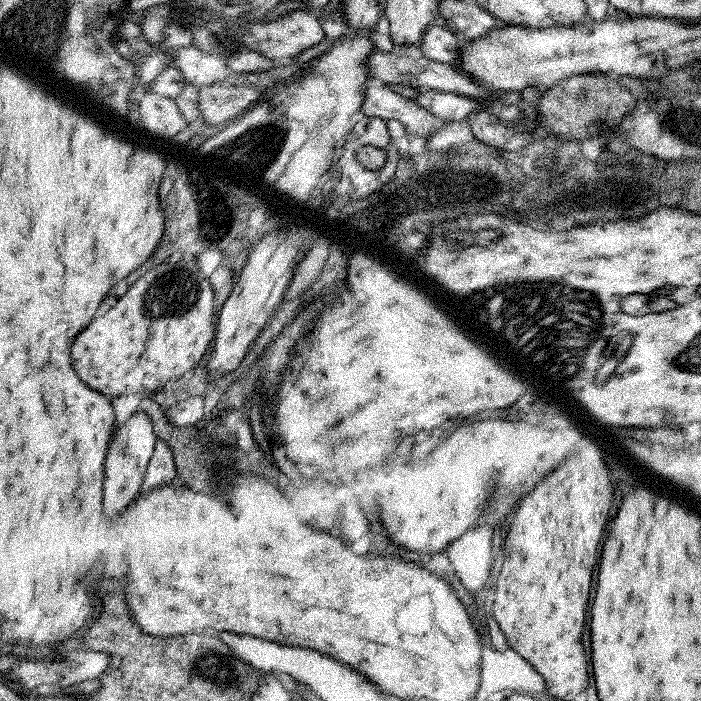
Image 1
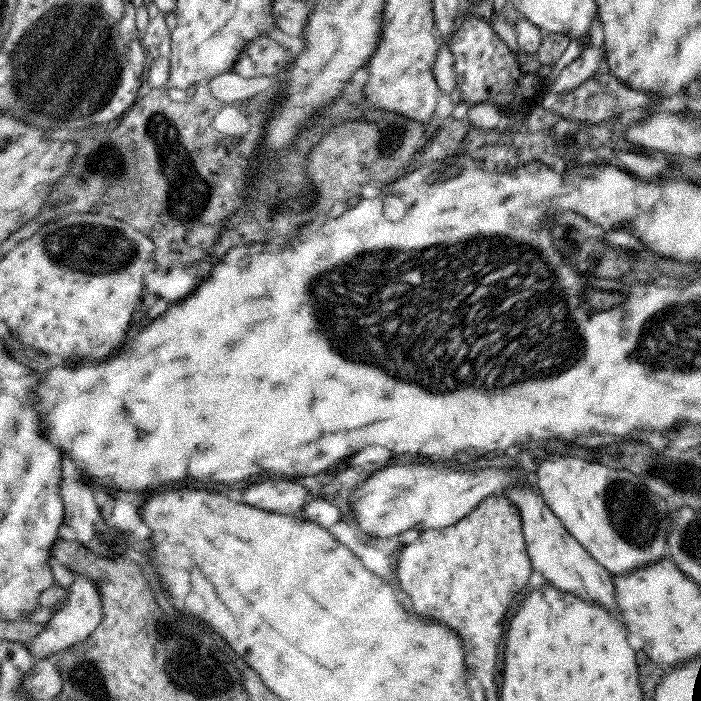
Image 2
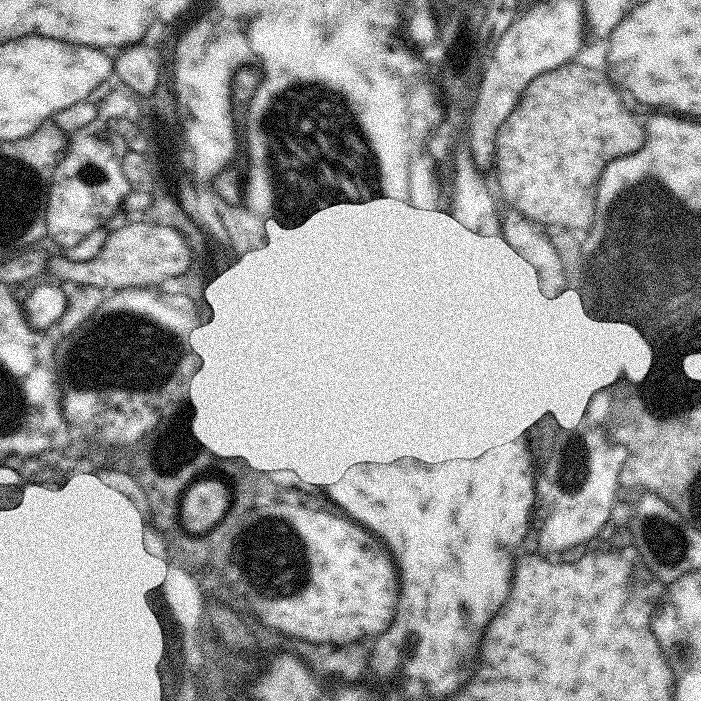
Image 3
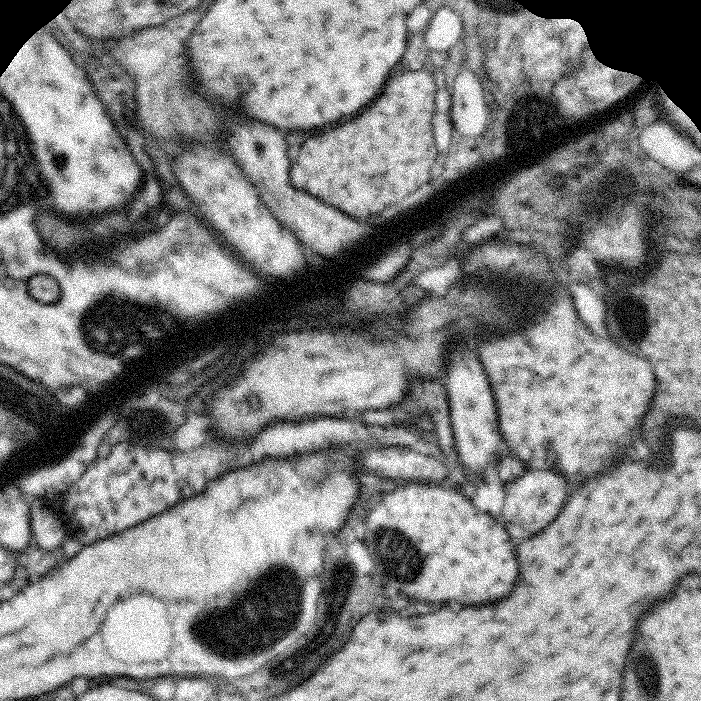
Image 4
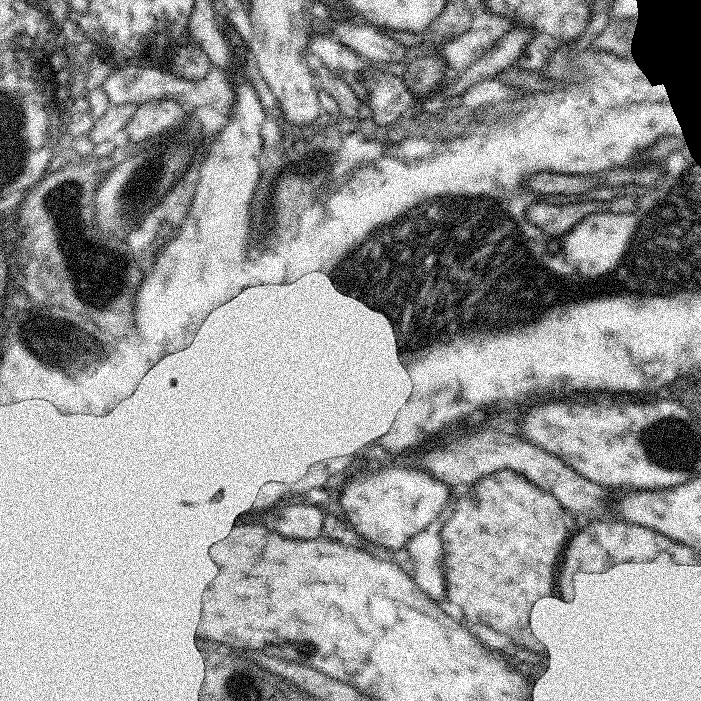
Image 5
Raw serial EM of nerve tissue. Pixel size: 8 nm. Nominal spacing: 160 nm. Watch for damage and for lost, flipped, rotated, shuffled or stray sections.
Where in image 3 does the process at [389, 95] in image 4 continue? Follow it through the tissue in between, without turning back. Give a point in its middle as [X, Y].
[559, 133]

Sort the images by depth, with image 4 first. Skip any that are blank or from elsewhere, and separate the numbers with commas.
4, 1, 5, 2, 3

